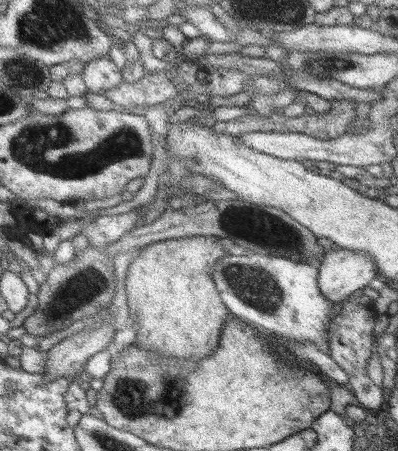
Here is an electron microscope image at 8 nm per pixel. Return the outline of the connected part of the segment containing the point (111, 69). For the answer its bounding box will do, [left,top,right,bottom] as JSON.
[81,57,124,94]

